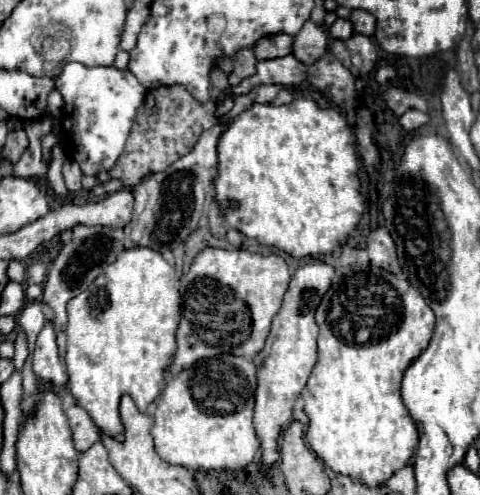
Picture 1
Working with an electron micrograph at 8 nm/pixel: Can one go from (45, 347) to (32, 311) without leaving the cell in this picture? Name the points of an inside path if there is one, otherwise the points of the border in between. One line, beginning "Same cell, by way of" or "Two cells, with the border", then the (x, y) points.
Two cells, with the border (31, 353), (34, 351), (38, 334), (41, 332), (41, 329), (44, 327), (46, 321)

